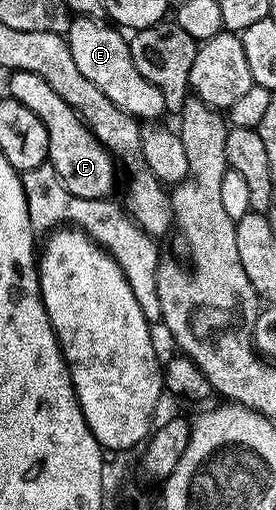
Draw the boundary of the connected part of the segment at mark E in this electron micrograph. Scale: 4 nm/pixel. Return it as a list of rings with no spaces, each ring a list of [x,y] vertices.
[[[76,16],[68,27],[66,39],[78,71],[90,78],[90,82],[94,82],[94,86],[114,102],[114,106],[126,110],[126,114],[141,122],[156,122],[161,119],[160,115],[165,115],[162,90],[138,74],[138,66],[134,66],[134,58],[130,58],[128,40],[119,27],[95,16]]]

